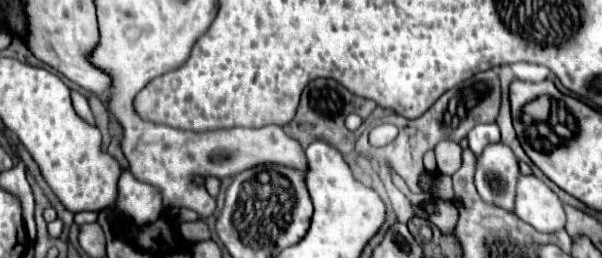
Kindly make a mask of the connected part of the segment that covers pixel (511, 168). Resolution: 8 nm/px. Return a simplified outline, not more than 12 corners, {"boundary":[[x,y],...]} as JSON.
{"boundary":[[502,142],[476,162],[478,194],[512,210],[518,160]]}

